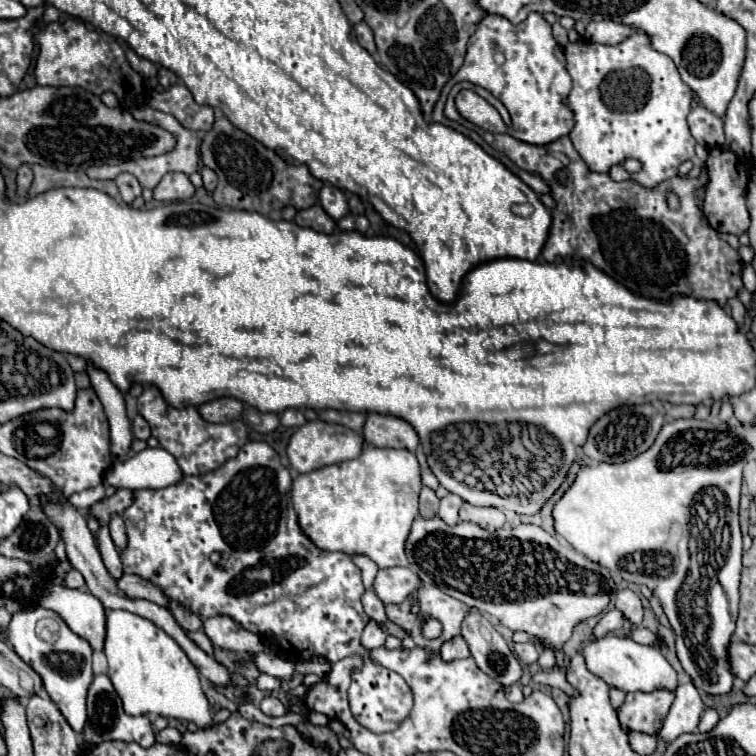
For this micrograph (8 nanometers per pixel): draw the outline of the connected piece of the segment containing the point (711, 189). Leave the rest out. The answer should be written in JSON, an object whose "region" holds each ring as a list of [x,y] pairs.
{"region":[[[711,148],[709,150],[709,158],[707,158],[707,174],[709,174],[709,184],[705,190],[705,204],[703,204],[703,212],[709,220],[709,224],[723,234],[743,234],[747,232],[751,218],[745,206],[745,188],[743,188],[743,180],[747,178],[747,166],[743,166],[739,162],[739,158],[725,148]]]}

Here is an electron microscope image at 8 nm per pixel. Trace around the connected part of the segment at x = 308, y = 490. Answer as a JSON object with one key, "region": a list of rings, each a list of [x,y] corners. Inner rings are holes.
{"region":[[[365,446],[363,454],[355,460],[323,466],[309,474],[297,474],[293,478],[291,500],[303,534],[317,548],[323,548],[329,552],[337,550],[347,556],[365,554],[379,568],[391,568],[391,566],[407,566],[405,540],[411,530],[411,522],[419,514],[417,510],[419,490],[421,490],[421,468],[413,452]]]}

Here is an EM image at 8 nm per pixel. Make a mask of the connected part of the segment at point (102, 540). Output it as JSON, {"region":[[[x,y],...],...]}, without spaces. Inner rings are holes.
{"region":[[[103,526],[97,534],[97,540],[99,540],[99,550],[101,550],[101,558],[105,562],[105,568],[109,572],[123,572],[121,568],[121,560],[119,560],[119,554],[117,554],[117,548],[109,536],[109,528]]]}

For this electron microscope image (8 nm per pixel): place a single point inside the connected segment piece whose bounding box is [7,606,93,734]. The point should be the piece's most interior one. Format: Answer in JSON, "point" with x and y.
{"point":[65,666]}

